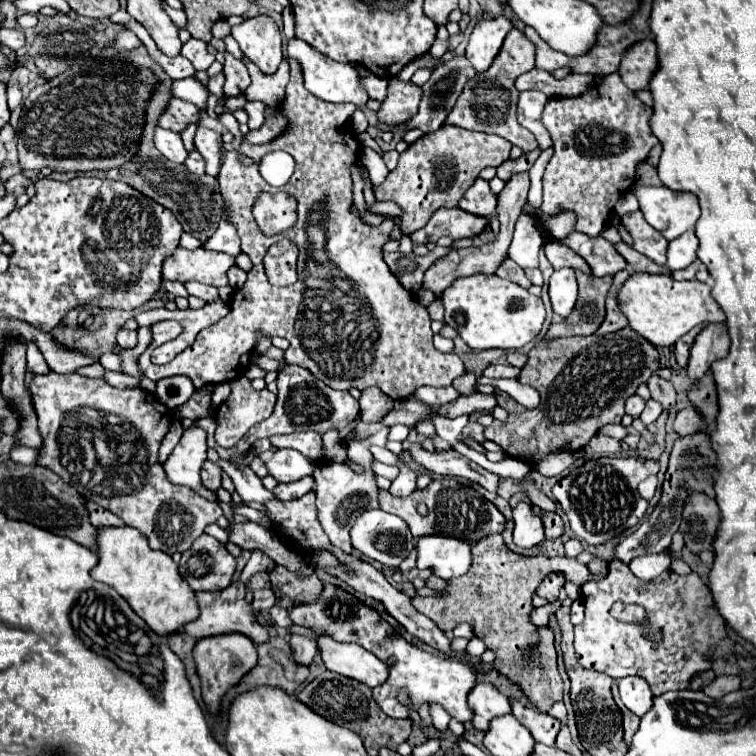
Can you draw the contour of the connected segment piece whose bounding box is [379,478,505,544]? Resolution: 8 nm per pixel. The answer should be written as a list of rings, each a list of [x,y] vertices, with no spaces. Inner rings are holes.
[[[449,478],[431,480],[431,484],[427,488],[415,490],[407,498],[395,498],[387,490],[379,488],[379,508],[401,516],[407,522],[407,526],[411,528],[411,534],[415,538],[421,538],[427,534],[441,534],[441,536],[463,538],[463,540],[469,540],[471,544],[475,544],[477,540],[485,538],[489,534],[495,534],[495,532],[503,532],[503,528],[505,528],[505,516],[495,508],[495,504],[485,500],[477,490],[451,482]],[[419,502],[425,502],[429,506],[427,516],[417,514]]]

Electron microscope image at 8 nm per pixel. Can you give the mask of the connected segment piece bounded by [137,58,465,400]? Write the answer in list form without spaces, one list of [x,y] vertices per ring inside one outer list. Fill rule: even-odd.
[[[289,58],[289,66],[291,66],[291,80],[287,84],[287,94],[281,104],[281,114],[289,120],[289,128],[285,130],[283,136],[279,136],[269,144],[263,144],[263,146],[241,144],[239,150],[227,152],[217,178],[221,186],[221,194],[227,204],[229,220],[237,228],[237,236],[241,238],[241,250],[253,262],[253,270],[247,274],[245,288],[233,294],[229,314],[217,324],[201,330],[195,342],[189,348],[185,348],[181,354],[177,354],[173,362],[165,366],[155,366],[149,360],[149,354],[145,350],[137,360],[143,376],[153,382],[169,376],[187,376],[193,380],[193,386],[197,388],[201,388],[203,384],[231,382],[235,380],[235,376],[245,374],[245,368],[249,366],[249,354],[257,344],[255,336],[257,332],[263,332],[269,338],[273,336],[287,338],[289,340],[287,364],[297,364],[307,368],[317,380],[323,380],[329,388],[335,388],[335,390],[351,390],[351,388],[365,390],[369,386],[379,386],[393,400],[401,400],[415,394],[415,390],[421,386],[439,386],[439,388],[451,386],[451,382],[465,372],[463,360],[455,352],[435,350],[431,318],[427,314],[427,308],[419,304],[419,300],[411,290],[405,290],[401,286],[401,282],[393,276],[393,272],[383,260],[381,246],[389,240],[393,222],[385,220],[381,226],[367,226],[349,210],[351,198],[353,198],[349,166],[359,156],[359,142],[351,132],[345,132],[343,128],[357,108],[351,104],[329,104],[325,100],[319,100],[303,86],[303,72],[299,68],[299,62]],[[271,150],[285,150],[295,158],[295,172],[281,190],[291,194],[297,200],[297,222],[287,232],[265,236],[257,228],[251,208],[259,198],[259,192],[277,192],[257,172],[257,166],[261,160],[259,156]],[[239,156],[249,156],[253,164],[243,166],[239,162]],[[307,228],[319,228],[319,242],[315,238],[309,238]],[[281,238],[293,238],[295,244],[299,246],[299,260],[297,260],[299,280],[285,288],[271,286],[263,270],[263,256],[267,248],[279,242]]]

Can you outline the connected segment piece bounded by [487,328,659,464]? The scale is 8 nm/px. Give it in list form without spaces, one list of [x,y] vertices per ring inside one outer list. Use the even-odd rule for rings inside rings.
[[[623,328],[619,332],[607,336],[573,336],[573,338],[555,338],[555,340],[539,340],[539,344],[549,344],[547,350],[531,350],[527,364],[521,368],[517,380],[521,384],[529,384],[539,390],[541,406],[535,410],[525,410],[521,404],[511,400],[511,396],[503,396],[503,392],[495,392],[497,404],[509,412],[507,422],[495,420],[487,428],[487,440],[499,444],[507,456],[523,460],[527,464],[539,462],[549,454],[557,452],[577,452],[587,446],[587,442],[599,432],[605,424],[619,424],[625,414],[625,400],[635,394],[637,386],[647,382],[659,370],[659,352],[643,340],[643,336],[635,334],[631,328]]]

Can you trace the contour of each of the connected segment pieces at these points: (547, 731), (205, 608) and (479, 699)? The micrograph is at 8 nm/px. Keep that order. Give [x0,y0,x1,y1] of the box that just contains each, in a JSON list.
[[513,700,561,746],[185,578,269,644],[469,684,511,732]]

